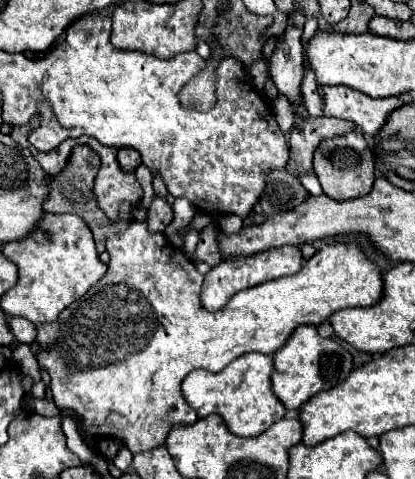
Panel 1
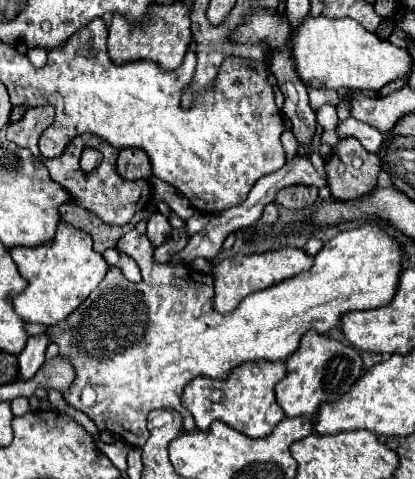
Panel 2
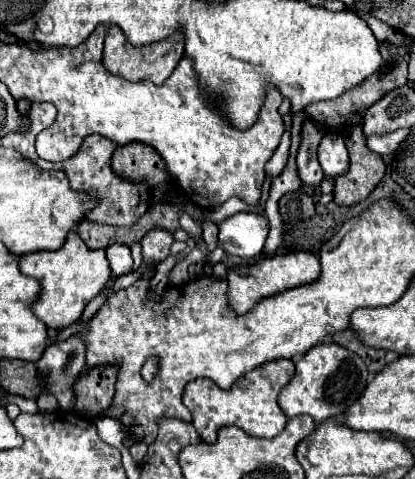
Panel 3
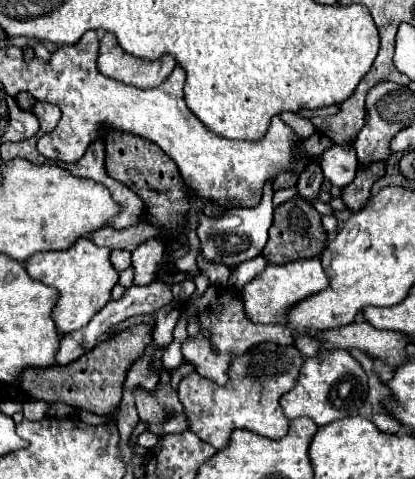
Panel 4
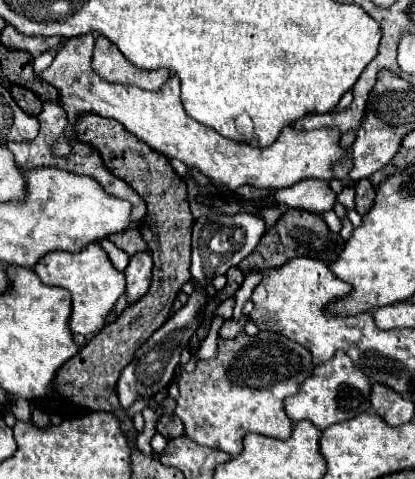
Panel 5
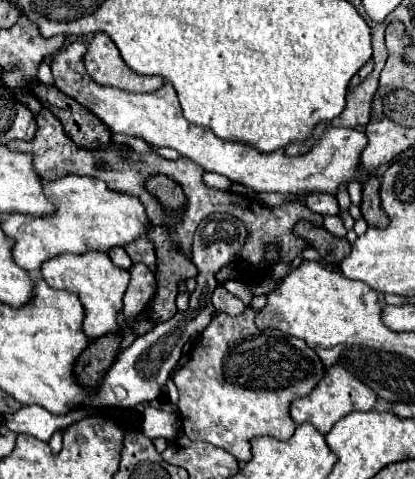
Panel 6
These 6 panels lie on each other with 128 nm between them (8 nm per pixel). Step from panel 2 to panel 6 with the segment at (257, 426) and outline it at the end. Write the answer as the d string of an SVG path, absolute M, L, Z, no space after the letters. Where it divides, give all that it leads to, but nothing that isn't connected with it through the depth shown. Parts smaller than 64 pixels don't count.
M248 308L240 316L214 314L208 328L202 332L190 362L174 374L174 384L180 392L178 408L184 434L190 440L200 440L224 448L234 458L238 458L238 462L250 460L250 440L254 436L288 440L294 434L296 424L288 414L290 402L298 396L308 394L324 374L324 364L304 340L286 336L280 330L258 330L254 324L254 316L256 310L252 308Z

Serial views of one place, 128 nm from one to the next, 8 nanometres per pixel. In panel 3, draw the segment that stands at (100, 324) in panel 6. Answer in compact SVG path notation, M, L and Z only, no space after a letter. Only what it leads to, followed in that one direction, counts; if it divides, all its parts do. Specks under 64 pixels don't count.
M74 230L66 236L66 242L60 250L22 254L18 264L24 276L36 278L42 286L30 308L48 328L66 328L74 324L82 316L86 304L104 288L112 274L104 250L90 250Z

